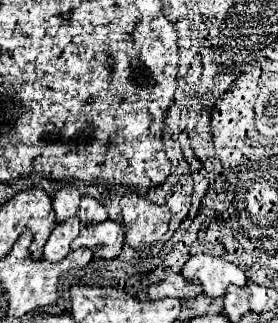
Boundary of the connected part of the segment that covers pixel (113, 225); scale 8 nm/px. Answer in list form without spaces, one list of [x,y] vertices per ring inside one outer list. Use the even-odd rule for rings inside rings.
[[[105,220],[99,224],[83,226],[79,236],[73,240],[71,248],[77,250],[81,246],[87,246],[95,252],[95,256],[117,258],[123,248],[123,238],[125,238],[123,226],[113,220]]]

